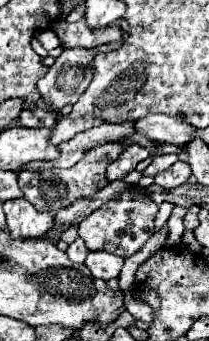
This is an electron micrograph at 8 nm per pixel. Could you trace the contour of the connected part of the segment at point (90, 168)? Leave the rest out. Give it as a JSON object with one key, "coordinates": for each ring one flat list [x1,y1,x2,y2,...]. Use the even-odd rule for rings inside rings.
{"coordinates":[[105,143,105,145,99,145,99,147,93,147,93,149,85,151,81,161,77,161,69,169,57,169,57,167,39,169,39,171,25,169,25,171,19,173,19,187,23,189,25,199,31,201,31,205,35,205,35,209,57,213,59,209,75,203,79,197,89,197,91,193,97,193,99,189,109,185,109,181,105,177,105,169,111,161,115,161,119,157,121,151,123,151,121,145]]}

